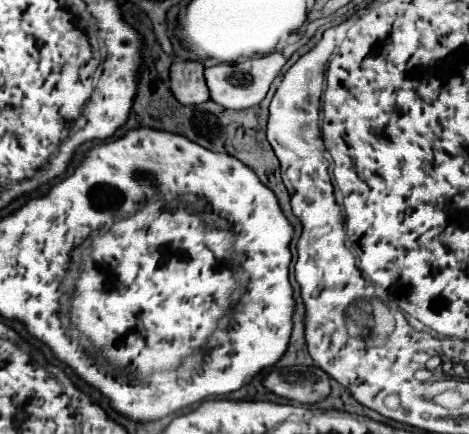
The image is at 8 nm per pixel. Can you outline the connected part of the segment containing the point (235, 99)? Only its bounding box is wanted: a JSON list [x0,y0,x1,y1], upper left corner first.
[204,51,286,109]

